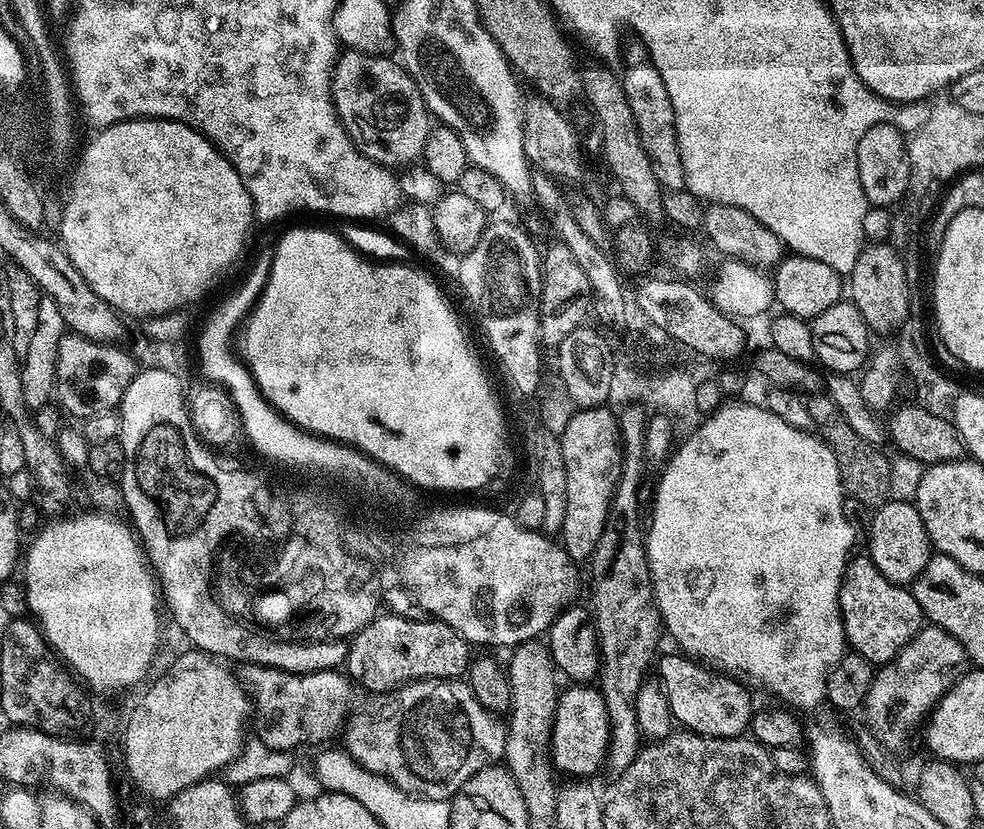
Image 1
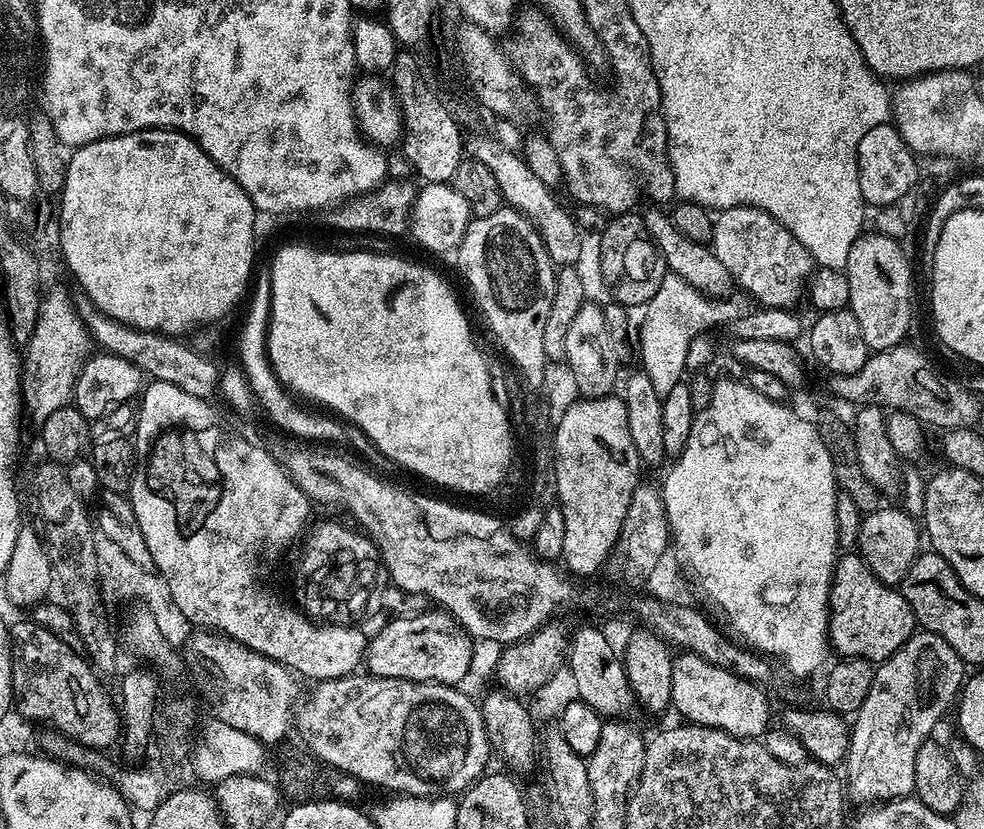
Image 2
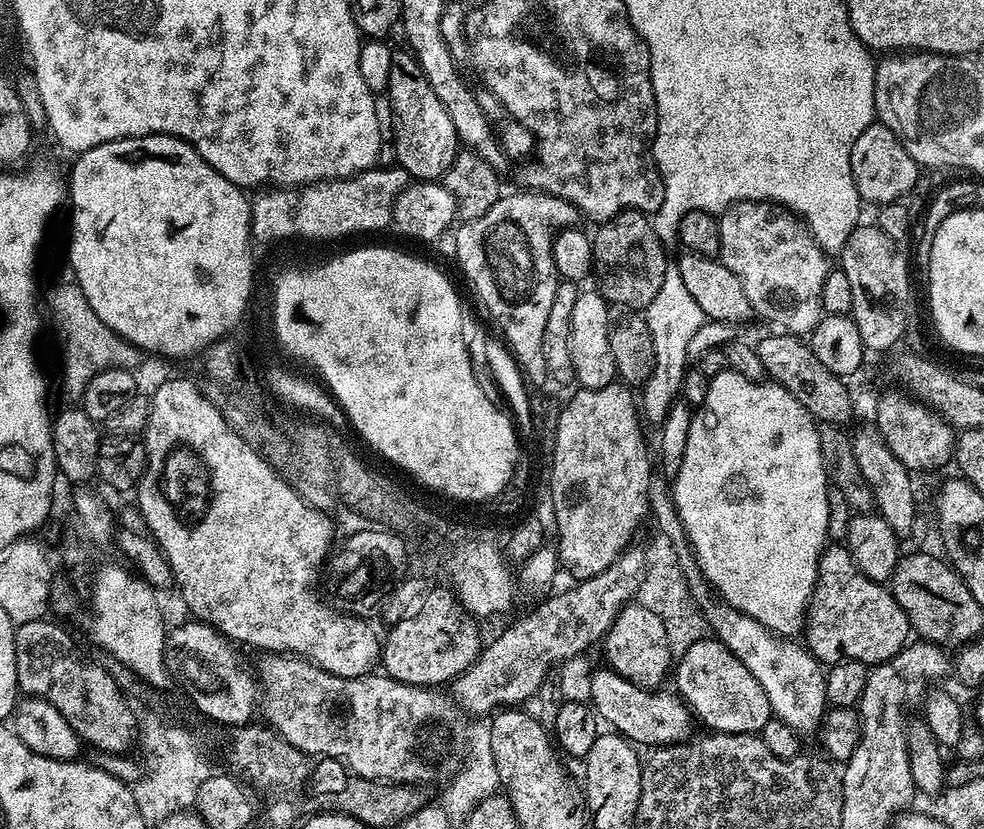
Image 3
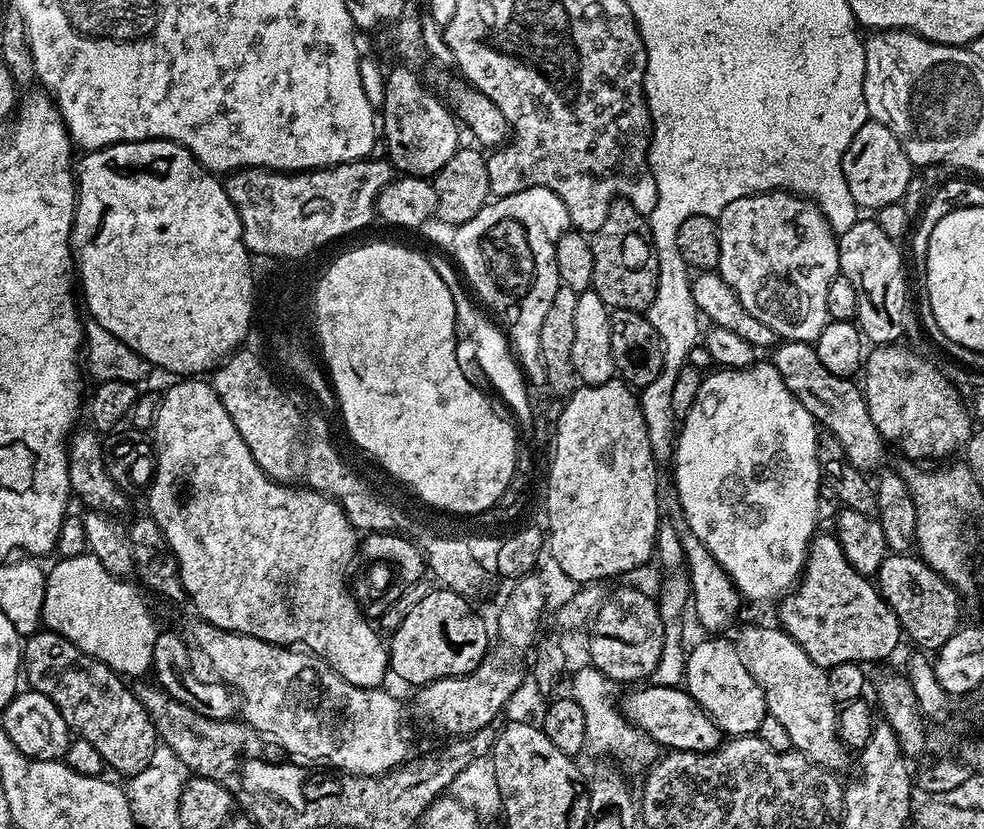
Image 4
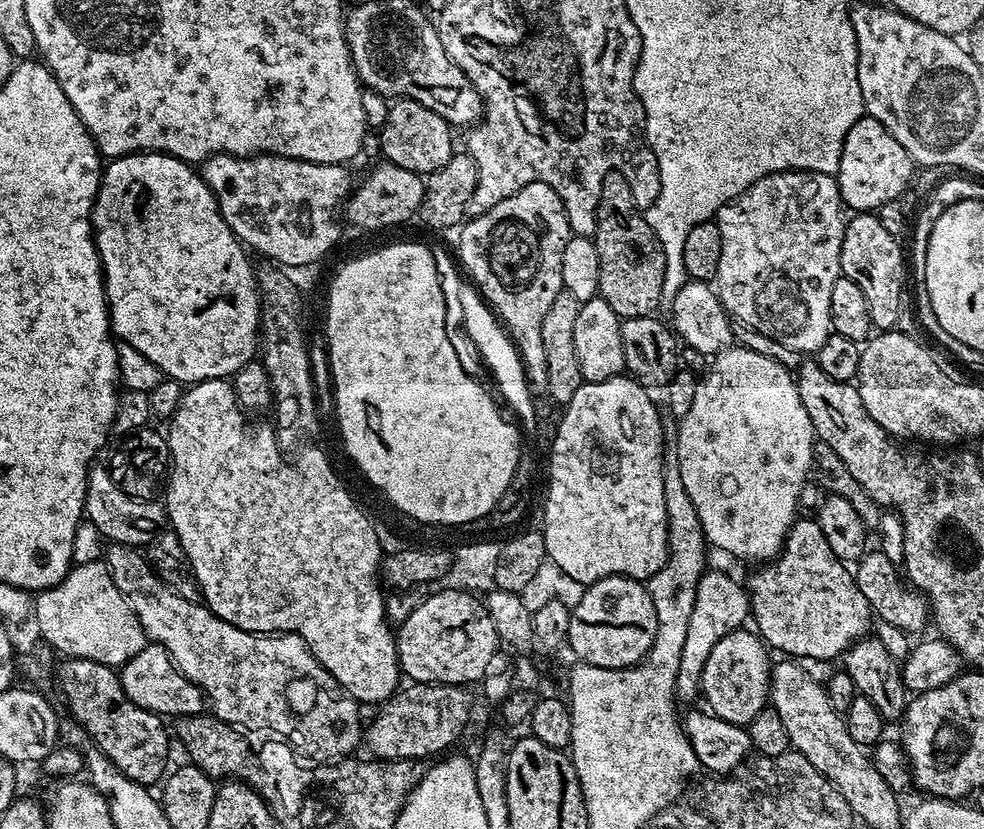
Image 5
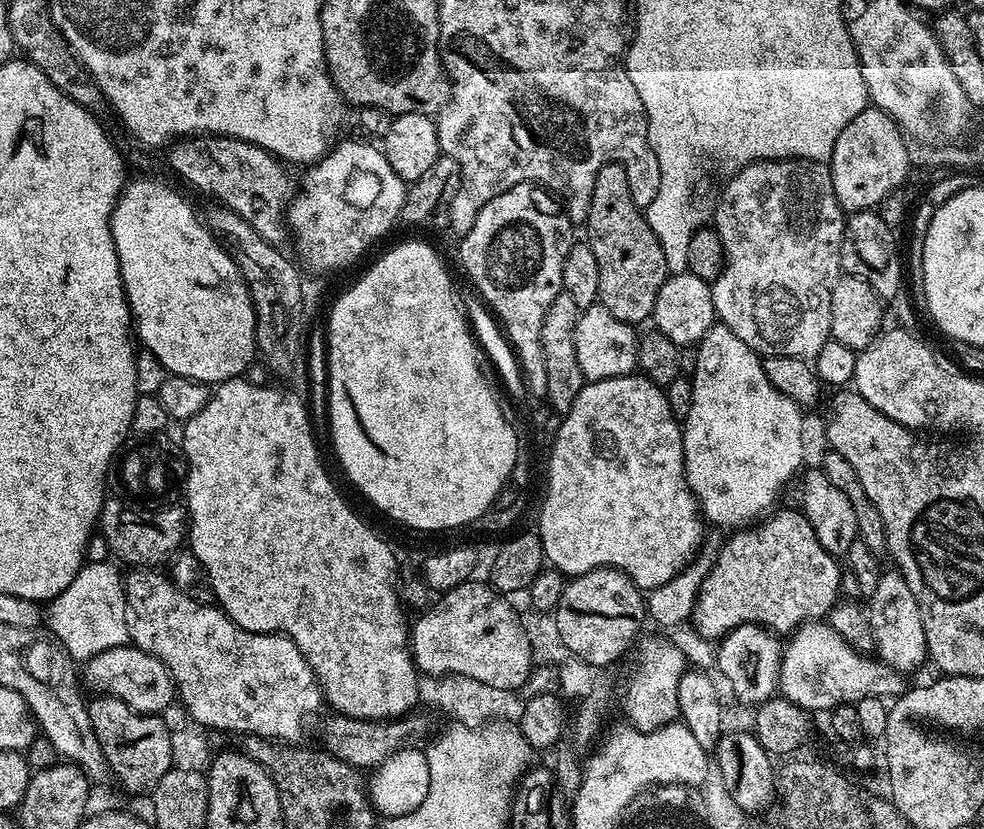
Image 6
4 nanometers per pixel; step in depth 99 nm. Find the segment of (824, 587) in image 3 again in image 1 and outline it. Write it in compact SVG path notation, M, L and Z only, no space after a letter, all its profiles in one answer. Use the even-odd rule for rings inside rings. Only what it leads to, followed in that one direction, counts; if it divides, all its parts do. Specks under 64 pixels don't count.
M864 554L853 555L844 567L840 583L840 616L844 619L847 643L856 654L876 666L893 660L922 627L922 613L911 591L887 580Z

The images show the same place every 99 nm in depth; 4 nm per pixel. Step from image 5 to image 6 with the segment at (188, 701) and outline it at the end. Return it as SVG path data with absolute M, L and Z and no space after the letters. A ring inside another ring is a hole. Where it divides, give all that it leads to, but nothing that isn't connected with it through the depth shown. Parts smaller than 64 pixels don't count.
M131 643L103 650L88 659L82 668L82 680L87 687L89 684L90 687L96 688L92 690L97 693L118 698L135 712L145 714L164 713L178 696L176 684L168 672L168 667L149 652L144 652Z

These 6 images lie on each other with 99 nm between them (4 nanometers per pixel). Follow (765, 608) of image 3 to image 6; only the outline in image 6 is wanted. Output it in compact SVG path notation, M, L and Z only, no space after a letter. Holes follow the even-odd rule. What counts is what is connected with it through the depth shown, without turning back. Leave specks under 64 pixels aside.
M719 322L713 324L712 329L700 339L698 370L694 370L690 379L690 414L682 420L684 477L688 480L688 489L696 495L697 505L707 523L709 520L720 530L747 529L773 511L772 503L779 498L780 491L787 486L788 479L799 470L804 460L801 405L786 398L786 394L772 385L770 378L766 378L764 362L758 353L746 346L738 334Z

